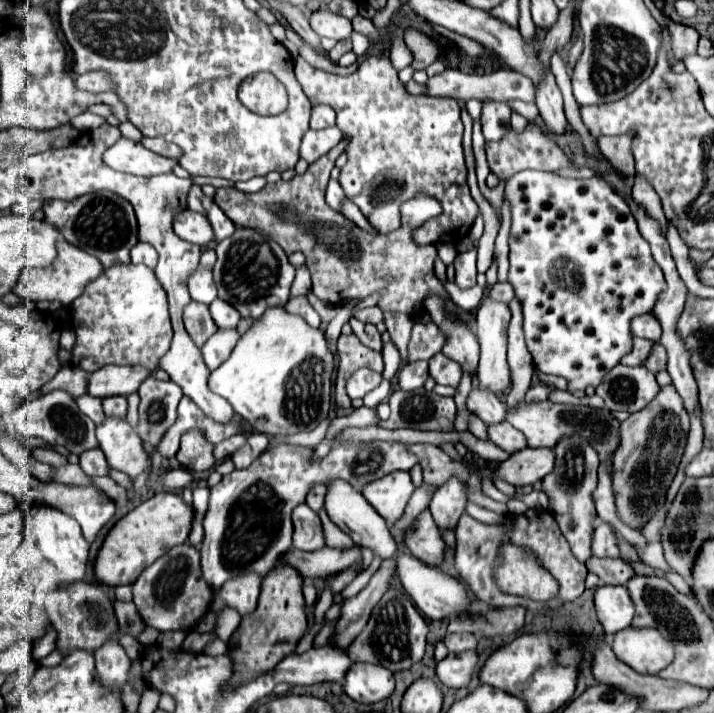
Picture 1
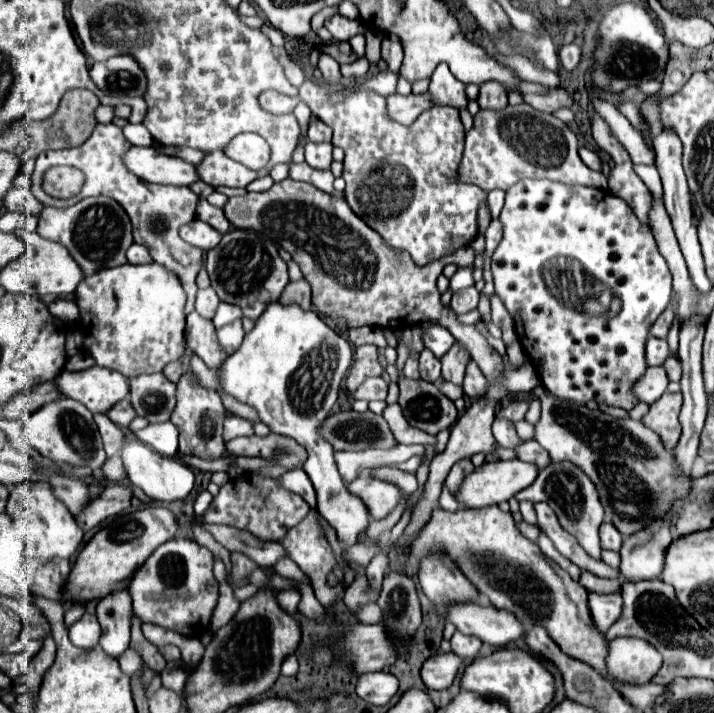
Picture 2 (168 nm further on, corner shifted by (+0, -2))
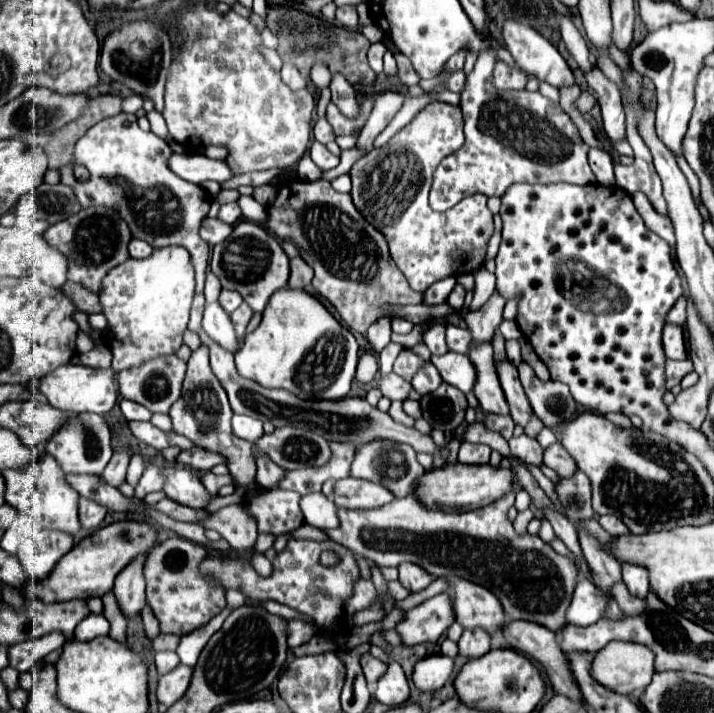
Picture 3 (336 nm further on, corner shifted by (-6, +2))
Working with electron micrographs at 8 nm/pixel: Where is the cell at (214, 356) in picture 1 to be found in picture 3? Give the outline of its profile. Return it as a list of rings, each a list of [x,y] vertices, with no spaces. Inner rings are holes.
[[[242,304],[234,314],[230,314],[230,320],[232,320],[232,324],[234,324],[236,334],[238,334],[240,340],[244,340],[244,332],[246,332],[246,326],[248,326],[252,314],[254,314],[252,308],[248,308],[246,304]]]

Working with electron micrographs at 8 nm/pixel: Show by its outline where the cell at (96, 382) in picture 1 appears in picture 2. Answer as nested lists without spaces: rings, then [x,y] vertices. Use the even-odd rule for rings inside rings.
[[[92,366],[80,372],[62,372],[56,378],[60,392],[66,398],[82,402],[90,412],[106,412],[118,400],[128,398],[130,384],[120,372]]]

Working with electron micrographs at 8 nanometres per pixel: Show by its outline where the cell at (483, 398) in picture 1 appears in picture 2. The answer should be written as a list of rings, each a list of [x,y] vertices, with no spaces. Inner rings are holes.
[[[496,418],[492,424],[492,434],[496,438],[496,442],[504,448],[516,448],[516,444],[520,444],[518,434],[514,430],[514,424],[506,418]]]

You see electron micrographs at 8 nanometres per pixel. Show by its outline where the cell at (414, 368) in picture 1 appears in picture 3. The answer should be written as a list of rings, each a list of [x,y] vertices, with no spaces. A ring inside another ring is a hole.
[[[434,324],[434,326],[430,326],[426,330],[426,334],[424,334],[424,344],[436,356],[446,354],[448,352],[448,346],[446,346],[446,324]]]

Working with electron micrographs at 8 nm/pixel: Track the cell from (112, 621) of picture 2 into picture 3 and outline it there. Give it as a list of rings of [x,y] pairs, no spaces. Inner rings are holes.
[[[146,554],[136,556],[118,576],[114,584],[114,594],[124,616],[134,616],[144,606],[144,560]]]

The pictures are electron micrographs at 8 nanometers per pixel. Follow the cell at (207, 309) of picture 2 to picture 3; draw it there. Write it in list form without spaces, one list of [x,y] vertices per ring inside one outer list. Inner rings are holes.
[[[218,302],[206,304],[204,318],[202,318],[202,330],[212,340],[222,344],[222,348],[226,348],[228,352],[236,352],[240,348],[240,342],[236,338],[236,332],[234,332],[234,326],[230,322],[230,316],[222,310],[222,306]]]

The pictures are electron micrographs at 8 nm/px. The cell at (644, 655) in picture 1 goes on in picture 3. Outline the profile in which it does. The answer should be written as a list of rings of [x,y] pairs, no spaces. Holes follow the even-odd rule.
[[[614,640],[606,644],[594,656],[594,664],[590,666],[590,676],[594,676],[594,680],[604,688],[610,688],[612,692],[618,692],[618,694],[632,694],[634,690],[646,688],[652,680],[652,674],[654,674],[654,654],[646,646],[636,642]]]

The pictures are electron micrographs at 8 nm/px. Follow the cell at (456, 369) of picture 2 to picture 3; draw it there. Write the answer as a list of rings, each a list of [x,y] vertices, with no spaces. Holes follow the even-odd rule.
[[[494,292],[488,302],[472,312],[472,314],[464,314],[466,318],[466,324],[468,324],[468,330],[472,332],[472,340],[474,344],[484,340],[488,342],[494,334],[494,330],[500,326],[500,322],[504,320],[502,318],[502,310],[504,310],[504,304],[506,304],[506,298],[502,298],[498,292]]]

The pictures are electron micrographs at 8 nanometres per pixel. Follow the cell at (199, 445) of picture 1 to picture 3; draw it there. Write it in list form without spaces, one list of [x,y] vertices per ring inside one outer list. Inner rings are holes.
[[[204,344],[198,350],[194,350],[188,360],[186,378],[182,384],[182,396],[170,408],[170,418],[174,422],[174,432],[190,438],[200,448],[206,448],[210,452],[218,452],[220,456],[226,456],[226,466],[238,486],[254,482],[256,464],[252,458],[252,444],[234,436],[234,432],[232,432],[232,426],[230,426],[232,410],[228,404],[228,396],[226,396],[222,384],[218,384],[218,378],[214,376],[212,368],[208,364],[208,348]]]

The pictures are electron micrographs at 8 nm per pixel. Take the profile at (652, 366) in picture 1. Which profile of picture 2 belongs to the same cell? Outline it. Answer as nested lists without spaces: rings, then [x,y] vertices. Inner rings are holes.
[[[670,356],[662,366],[666,368],[666,374],[668,374],[668,378],[670,378],[670,380],[674,380],[674,382],[678,382],[678,380],[680,380],[682,368],[680,368],[680,362],[678,362],[678,358],[676,358],[676,356]]]

